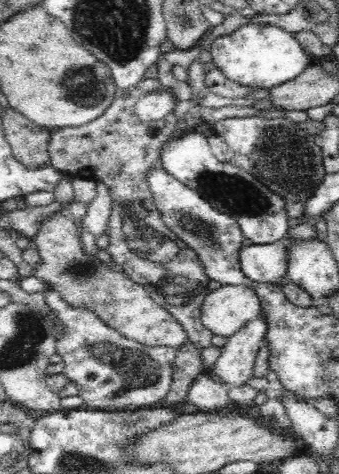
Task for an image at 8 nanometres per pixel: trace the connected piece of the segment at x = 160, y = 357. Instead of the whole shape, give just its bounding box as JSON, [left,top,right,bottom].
[42,289,176,407]

